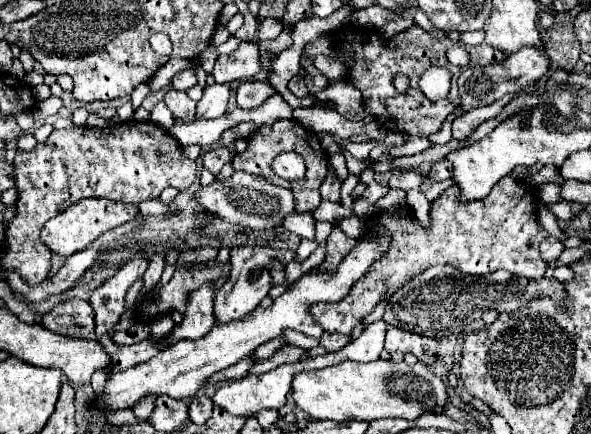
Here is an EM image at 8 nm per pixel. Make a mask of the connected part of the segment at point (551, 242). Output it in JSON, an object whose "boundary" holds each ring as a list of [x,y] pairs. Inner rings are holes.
{"boundary":[[[548,236],[548,238],[544,238],[544,240],[540,242],[540,254],[542,254],[542,260],[544,260],[544,262],[556,260],[556,258],[562,254],[562,250],[564,250],[564,246],[562,246],[562,242],[560,242],[558,238]]]}

